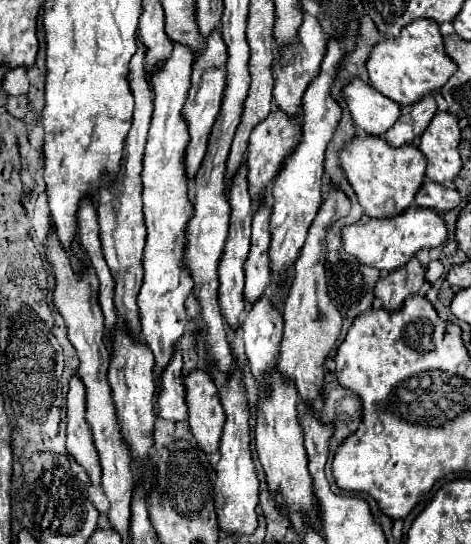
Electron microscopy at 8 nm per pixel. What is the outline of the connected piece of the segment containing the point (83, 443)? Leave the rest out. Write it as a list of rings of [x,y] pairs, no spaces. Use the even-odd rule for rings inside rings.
[[[77,375],[69,379],[67,393],[67,453],[87,471],[93,483],[99,483],[99,455],[85,421],[85,385]]]

